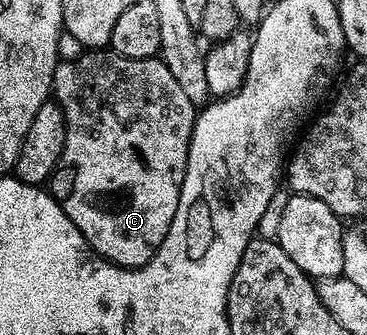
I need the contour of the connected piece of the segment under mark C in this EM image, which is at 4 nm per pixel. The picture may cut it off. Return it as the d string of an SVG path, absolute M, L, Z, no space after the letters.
M87 49L75 60L64 58L55 67L55 76L51 82L54 102L61 105L65 113L65 149L61 149L61 157L55 166L55 172L49 180L49 193L61 205L65 217L77 225L77 229L85 237L92 251L119 267L140 267L150 261L157 253L161 241L165 241L165 233L169 233L169 225L173 225L173 217L177 213L177 201L181 197L181 185L185 177L185 169L189 161L189 145L191 134L195 128L196 104L185 97L181 85L177 85L173 73L163 64L162 59L130 59L116 55L110 49Z

